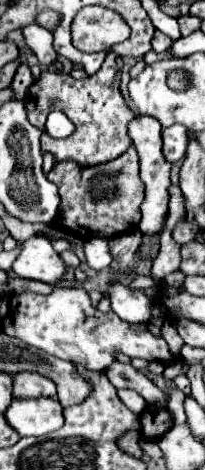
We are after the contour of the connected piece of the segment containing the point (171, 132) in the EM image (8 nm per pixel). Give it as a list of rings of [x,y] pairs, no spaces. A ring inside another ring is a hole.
[[[181,124],[163,128],[163,154],[167,162],[177,162],[185,156],[187,150],[187,130]]]

